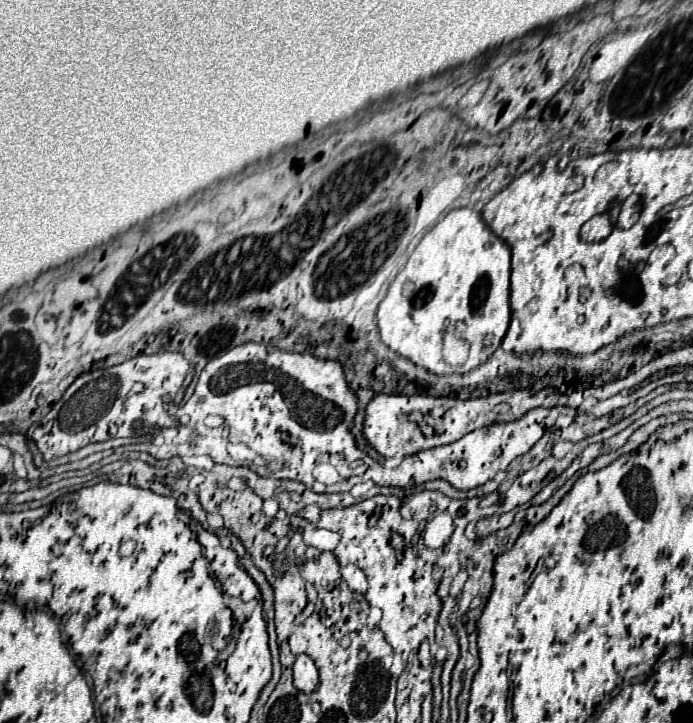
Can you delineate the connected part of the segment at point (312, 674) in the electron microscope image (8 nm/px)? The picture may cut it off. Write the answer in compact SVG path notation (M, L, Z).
M305 654L297 656L297 660L293 664L293 680L295 680L295 688L305 694L311 694L319 686L317 666L309 656L305 656Z

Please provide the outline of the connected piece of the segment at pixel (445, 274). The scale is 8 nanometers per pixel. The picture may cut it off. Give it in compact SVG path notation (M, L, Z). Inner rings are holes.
M475 208L451 210L423 236L379 304L377 324L383 344L433 374L477 368L481 360L487 362L499 348L507 332L511 320L509 276L511 250L485 226L481 212ZM457 322L465 324L465 330L457 330L457 336L467 340L471 350L467 362L453 368L443 360L443 336L447 326L455 326Z

